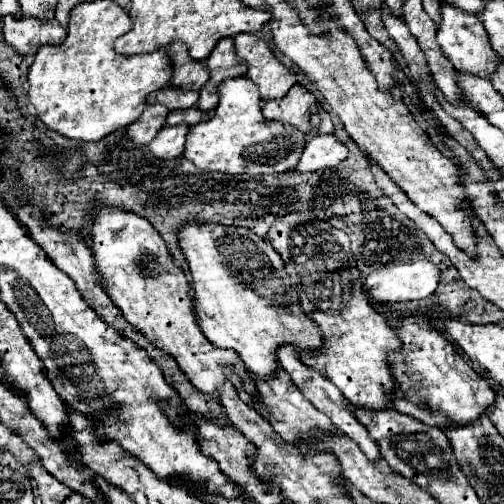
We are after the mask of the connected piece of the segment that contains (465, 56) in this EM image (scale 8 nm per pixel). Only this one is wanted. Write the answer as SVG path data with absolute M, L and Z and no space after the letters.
M444 2L440 4L440 14L442 14L442 20L438 24L436 38L438 38L438 44L440 44L442 52L446 54L446 58L454 64L456 70L486 78L488 72L492 72L492 60L496 60L498 54L488 44L488 34L484 32L480 18L462 8L456 8L454 4L444 4Z

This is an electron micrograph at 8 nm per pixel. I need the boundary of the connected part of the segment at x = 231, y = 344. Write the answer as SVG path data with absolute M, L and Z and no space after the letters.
M190 224L188 228L184 228L184 232L180 234L180 248L188 260L188 266L190 266L190 272L192 272L192 292L194 292L194 308L196 308L196 318L200 322L200 328L204 330L204 336L216 346L216 348L232 348L234 352L240 354L242 362L246 364L246 368L256 374L258 378L270 378L276 374L278 370L278 350L286 344L292 346L294 352L300 352L300 350L318 350L322 346L322 332L318 328L318 324L302 312L300 308L300 296L298 292L294 290L292 286L292 280L286 272L286 264L284 260L280 258L280 254L272 248L272 244L268 244L268 240L256 236L252 230L248 228L238 228L238 226L220 226L220 224Z

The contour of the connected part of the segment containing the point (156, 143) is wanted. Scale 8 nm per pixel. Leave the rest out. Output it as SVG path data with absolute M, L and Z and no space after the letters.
M164 126L156 138L148 144L150 152L160 160L174 160L184 152L184 140L188 134L188 126Z

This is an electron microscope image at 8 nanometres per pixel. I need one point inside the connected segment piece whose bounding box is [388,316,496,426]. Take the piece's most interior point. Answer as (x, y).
(430, 372)

